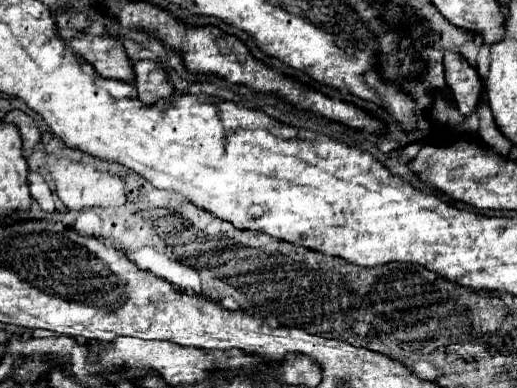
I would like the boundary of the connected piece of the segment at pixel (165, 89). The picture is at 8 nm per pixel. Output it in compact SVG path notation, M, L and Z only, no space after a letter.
M134 61L134 81L132 85L138 89L138 99L144 103L160 101L172 95L172 83L168 81L164 69L154 61Z

